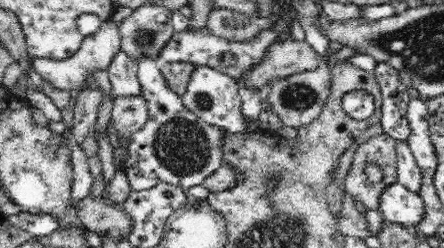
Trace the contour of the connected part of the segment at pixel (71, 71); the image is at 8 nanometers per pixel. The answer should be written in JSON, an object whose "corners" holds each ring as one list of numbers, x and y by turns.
{"corners":[[103,19,100,27,82,40,81,47,76,55,62,61,32,56,30,61,43,80,49,81,58,89,70,92,72,89,86,89,85,83,88,75,97,69,107,70,113,55,120,50,120,47,121,37,118,23,113,22,112,19]]}

